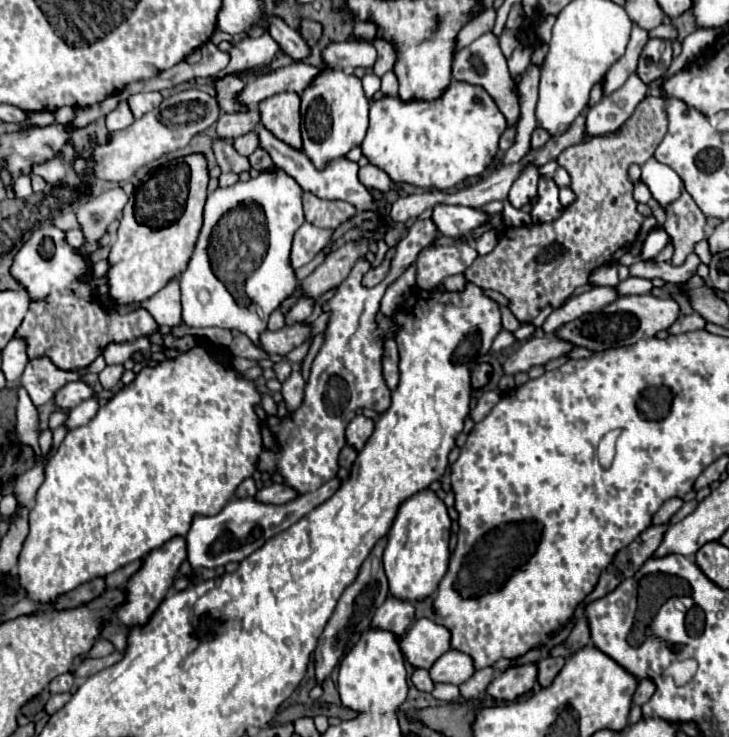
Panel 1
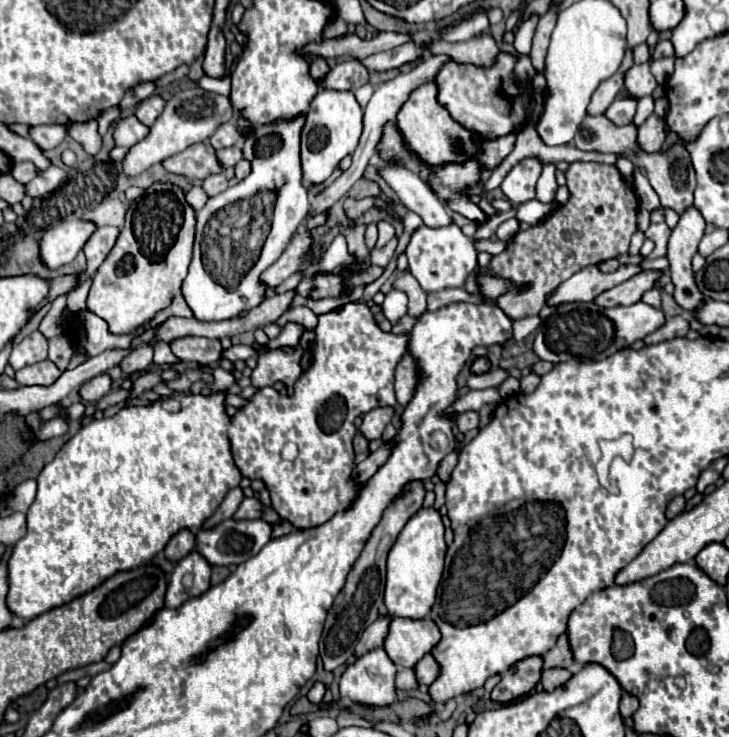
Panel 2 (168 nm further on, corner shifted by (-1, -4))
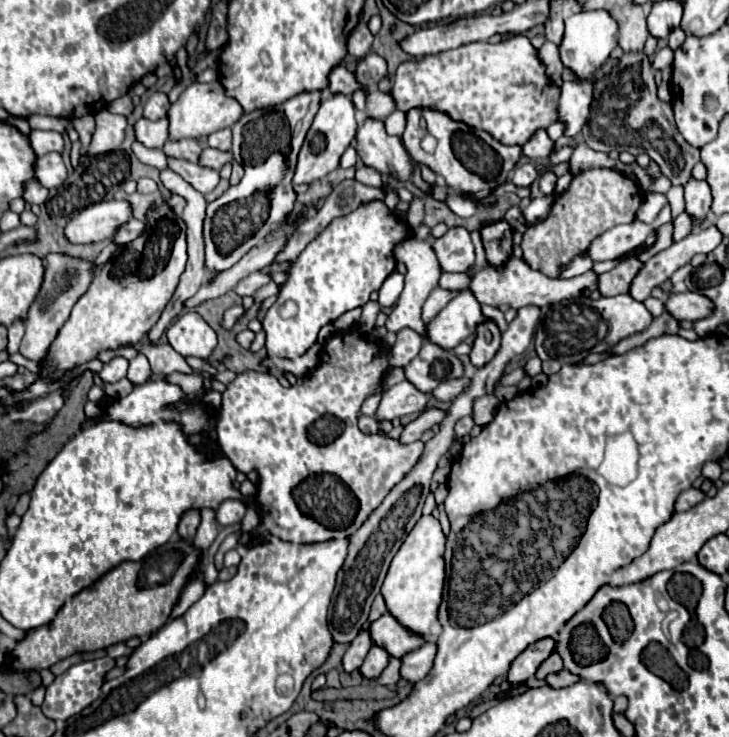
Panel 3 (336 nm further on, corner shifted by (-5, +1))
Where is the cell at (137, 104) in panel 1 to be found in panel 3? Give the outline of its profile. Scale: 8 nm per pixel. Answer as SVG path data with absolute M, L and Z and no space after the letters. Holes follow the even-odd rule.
M156 91L156 93L150 95L150 99L144 105L144 117L146 119L152 119L152 121L162 119L162 117L166 117L168 107L170 107L170 101L168 101L166 93L158 93Z

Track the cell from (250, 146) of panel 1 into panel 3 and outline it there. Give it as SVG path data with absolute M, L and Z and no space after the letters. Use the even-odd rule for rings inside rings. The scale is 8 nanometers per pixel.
M206 147L206 149L202 151L202 161L200 161L200 165L220 171L226 163L232 163L232 161L234 161L234 157L232 157L230 151L220 151L220 149Z

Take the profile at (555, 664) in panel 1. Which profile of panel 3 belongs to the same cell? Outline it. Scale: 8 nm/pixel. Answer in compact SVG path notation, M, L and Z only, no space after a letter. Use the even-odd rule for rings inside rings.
M562 669L562 671L558 671L558 673L550 673L550 675L546 677L546 683L548 683L550 687L554 687L554 689L570 687L570 685L574 685L574 683L578 683L578 681L580 681L580 677L574 675L574 673L570 673L570 671L566 671L566 669Z

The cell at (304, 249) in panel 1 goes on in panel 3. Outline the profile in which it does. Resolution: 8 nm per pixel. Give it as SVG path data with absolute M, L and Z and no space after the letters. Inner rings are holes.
M256 271L256 273L250 273L248 277L244 277L238 285L236 285L236 293L238 295L254 295L260 287L268 285L272 281L270 273L262 273L262 271Z

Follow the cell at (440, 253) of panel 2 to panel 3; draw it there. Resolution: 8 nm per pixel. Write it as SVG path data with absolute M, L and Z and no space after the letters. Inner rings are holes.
M452 227L434 241L434 253L440 269L448 273L464 273L474 263L474 245L464 227Z

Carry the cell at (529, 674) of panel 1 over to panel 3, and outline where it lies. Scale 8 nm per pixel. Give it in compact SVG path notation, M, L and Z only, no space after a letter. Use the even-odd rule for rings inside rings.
M550 637L542 639L542 641L536 641L534 645L528 645L526 651L522 651L512 661L510 671L508 671L508 681L512 685L526 683L530 677L534 677L534 673L538 671L542 661L552 653L552 649L554 649L554 641Z

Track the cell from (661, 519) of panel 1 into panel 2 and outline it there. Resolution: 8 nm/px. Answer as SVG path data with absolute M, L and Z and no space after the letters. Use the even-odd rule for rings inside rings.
M678 496L678 498L674 498L674 500L668 504L666 518L668 518L668 520L670 520L670 518L674 518L674 516L676 516L676 514L680 514L684 508L686 508L686 498L684 498L684 496Z

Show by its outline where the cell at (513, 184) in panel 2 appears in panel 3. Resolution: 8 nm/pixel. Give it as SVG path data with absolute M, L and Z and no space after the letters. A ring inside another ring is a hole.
M524 161L524 163L520 163L520 165L514 169L512 183L514 183L516 187L530 187L536 179L538 179L536 165L530 163L530 161Z

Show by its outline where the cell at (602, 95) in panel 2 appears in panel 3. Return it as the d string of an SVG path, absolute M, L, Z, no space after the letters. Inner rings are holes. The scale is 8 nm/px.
M564 81L560 93L560 117L566 121L566 137L580 133L582 125L590 115L590 103L594 99L594 85L590 81L576 83Z

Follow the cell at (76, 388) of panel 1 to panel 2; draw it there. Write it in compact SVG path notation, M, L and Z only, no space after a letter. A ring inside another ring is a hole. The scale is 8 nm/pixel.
M100 374L92 380L88 380L86 384L82 384L80 396L84 398L84 402L98 402L104 394L110 392L110 388L112 388L110 374Z

